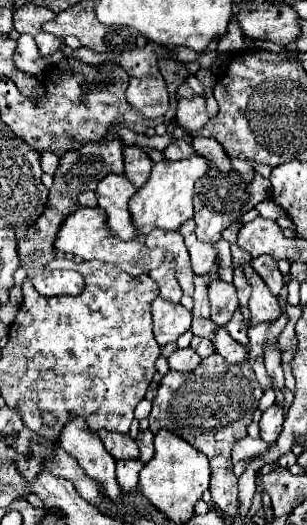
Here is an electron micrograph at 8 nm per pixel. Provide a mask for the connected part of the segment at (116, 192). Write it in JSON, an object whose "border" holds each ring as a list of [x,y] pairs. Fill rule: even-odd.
{"border":[[[125,174],[105,176],[95,190],[99,206],[107,212],[109,230],[115,236],[119,236],[121,240],[133,240],[139,236],[137,228],[133,226],[131,212],[127,208],[129,200],[135,192],[137,192],[137,188],[127,180]]]}

